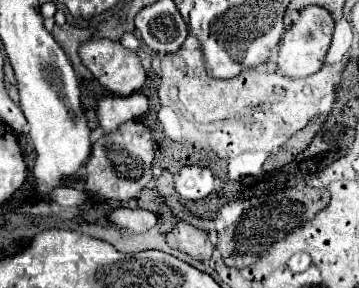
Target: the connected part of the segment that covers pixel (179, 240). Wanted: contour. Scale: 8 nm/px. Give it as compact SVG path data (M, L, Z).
M186 221L176 223L176 227L170 233L166 233L166 239L168 239L168 245L172 249L184 251L192 259L200 259L200 261L210 259L212 249L214 249L214 245L208 239L208 233L202 231L202 229L192 227Z

